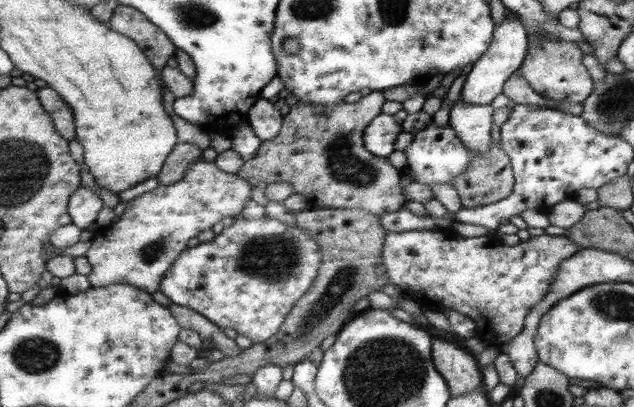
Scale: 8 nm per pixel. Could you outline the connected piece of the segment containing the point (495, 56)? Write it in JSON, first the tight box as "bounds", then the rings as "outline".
{"bounds":[461,17,529,106],"outline":[[[505,17],[501,23],[496,25],[491,47],[488,48],[487,52],[484,52],[484,56],[474,64],[470,74],[466,76],[461,99],[469,103],[481,104],[480,106],[490,105],[496,96],[502,94],[506,80],[522,67],[527,56],[529,42],[528,33],[519,19]]]}

